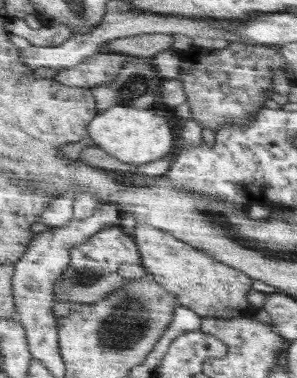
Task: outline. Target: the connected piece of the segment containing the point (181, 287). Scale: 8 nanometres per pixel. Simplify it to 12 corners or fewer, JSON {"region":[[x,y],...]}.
{"region":[[148,223],[142,265],[202,318],[246,317],[252,279]]}

